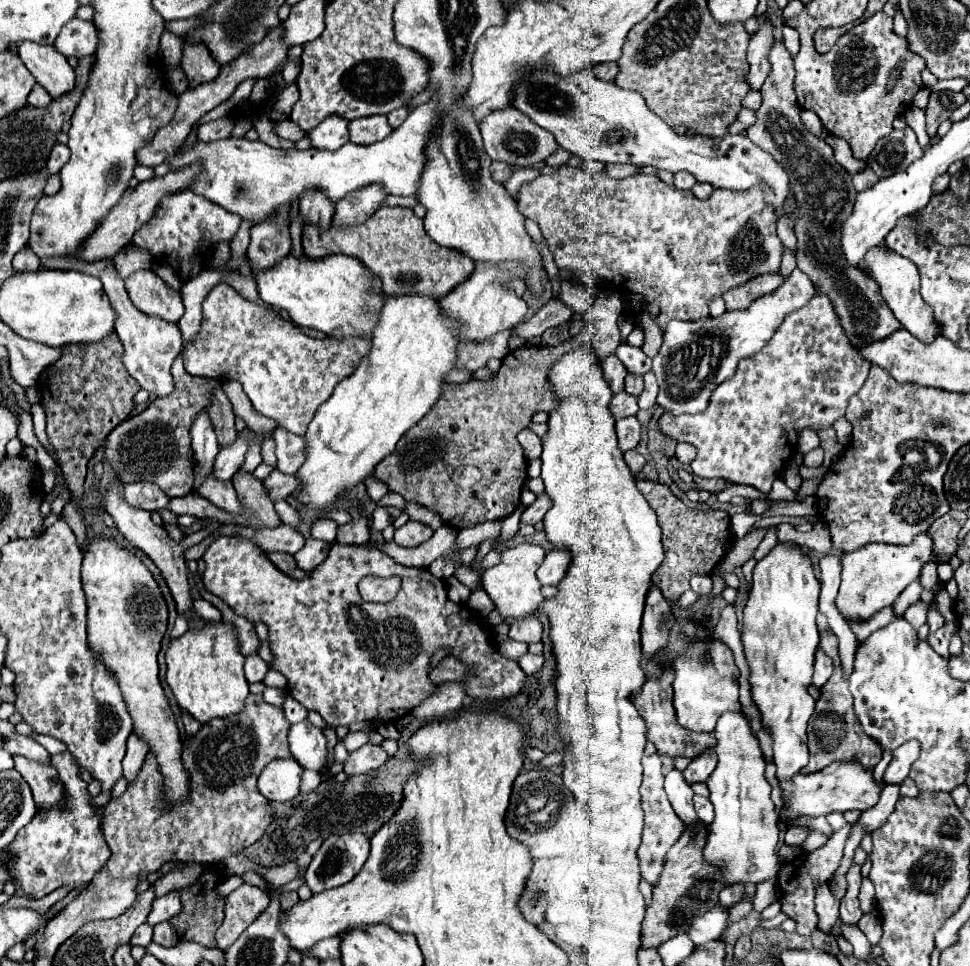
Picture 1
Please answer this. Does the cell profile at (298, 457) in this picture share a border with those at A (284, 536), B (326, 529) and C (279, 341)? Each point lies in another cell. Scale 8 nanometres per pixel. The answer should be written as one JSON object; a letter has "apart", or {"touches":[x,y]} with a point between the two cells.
{"A":"apart","B":"apart","C":{"touches":[290,431]}}

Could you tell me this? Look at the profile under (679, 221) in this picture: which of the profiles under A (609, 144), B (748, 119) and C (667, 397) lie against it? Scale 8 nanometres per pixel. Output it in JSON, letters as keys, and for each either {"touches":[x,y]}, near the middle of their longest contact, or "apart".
{"A":{"touches":[747,189]},"B":"apart","C":{"touches":[684,319]}}

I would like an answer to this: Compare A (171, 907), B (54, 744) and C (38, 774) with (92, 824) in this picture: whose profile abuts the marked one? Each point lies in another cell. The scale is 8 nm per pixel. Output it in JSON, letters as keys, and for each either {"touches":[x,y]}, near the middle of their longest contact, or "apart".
{"A":"apart","B":{"touches":[58,753]},"C":{"touches":[61,785]}}

